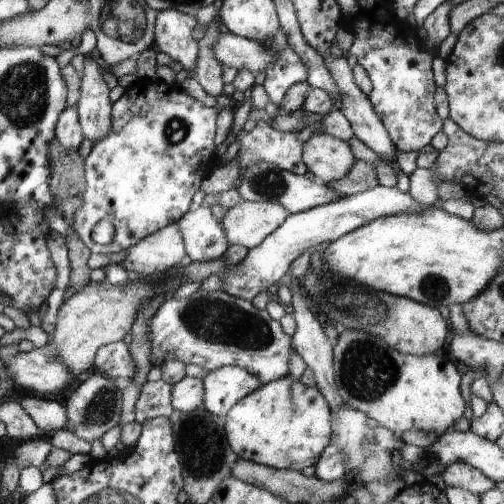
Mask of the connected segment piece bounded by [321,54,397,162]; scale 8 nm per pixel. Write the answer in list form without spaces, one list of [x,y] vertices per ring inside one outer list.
[[[322,54],[321,57],[323,58],[324,66],[328,69],[332,80],[334,80],[338,87],[340,95],[340,106],[338,109],[340,109],[342,114],[350,121],[355,137],[358,138],[358,140],[361,140],[375,153],[378,153],[381,158],[390,158],[390,162],[394,162],[394,153],[397,148],[390,138],[386,127],[382,124],[380,118],[377,117],[376,112],[373,111],[369,96],[364,94],[356,84],[353,77],[353,66],[348,63],[347,57],[344,56],[344,54],[337,58],[333,58],[331,55],[322,56]]]

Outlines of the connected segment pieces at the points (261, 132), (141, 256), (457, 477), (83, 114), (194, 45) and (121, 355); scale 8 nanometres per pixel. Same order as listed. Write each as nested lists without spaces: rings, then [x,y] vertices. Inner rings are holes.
[[[259,120],[249,128],[243,128],[236,132],[234,138],[240,144],[237,152],[239,154],[237,161],[240,172],[243,173],[245,169],[248,169],[255,163],[270,163],[298,176],[306,174],[308,166],[304,161],[305,142],[298,138],[298,132],[300,131],[283,132],[277,130],[264,120]]]
[[[174,223],[141,238],[127,248],[120,265],[128,273],[135,272],[141,277],[156,277],[187,261],[181,228]]]
[[[458,460],[441,474],[448,487],[458,487],[478,496],[494,489],[496,484],[496,481],[483,473],[481,469],[475,469]]]
[[[91,53],[84,63],[79,101],[75,104],[82,134],[93,144],[100,142],[111,127],[110,89],[100,72],[105,69],[97,53]]]
[[[174,9],[158,11],[153,26],[153,48],[150,49],[156,54],[168,54],[193,72],[200,54],[200,42],[192,35],[198,23],[195,15]]]
[[[122,340],[117,343],[108,343],[99,349],[94,371],[100,372],[113,380],[119,376],[122,376],[122,378],[133,377],[134,367],[127,346]]]

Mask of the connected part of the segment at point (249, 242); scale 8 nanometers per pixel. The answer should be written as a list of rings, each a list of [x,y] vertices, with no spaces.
[[[244,201],[229,208],[221,221],[229,244],[257,247],[290,216],[282,204],[270,201]]]

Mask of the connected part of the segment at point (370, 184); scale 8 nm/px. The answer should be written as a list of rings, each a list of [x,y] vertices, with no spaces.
[[[357,160],[344,179],[326,183],[329,189],[334,189],[344,197],[363,193],[365,190],[374,188],[380,184],[377,176],[377,168],[365,160]]]

